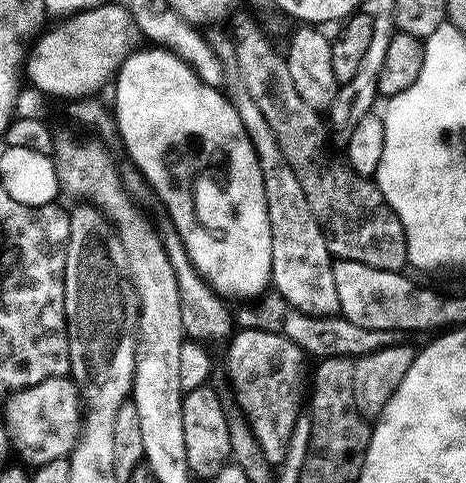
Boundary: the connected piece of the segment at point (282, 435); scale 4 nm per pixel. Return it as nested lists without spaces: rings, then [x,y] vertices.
[[[241,329],[228,340],[227,346],[229,346],[229,377],[233,381],[231,387],[236,399],[247,413],[249,423],[266,455],[270,460],[280,460],[285,454],[286,444],[297,419],[303,415],[303,404],[307,399],[307,367],[305,371],[307,355],[280,330]]]

